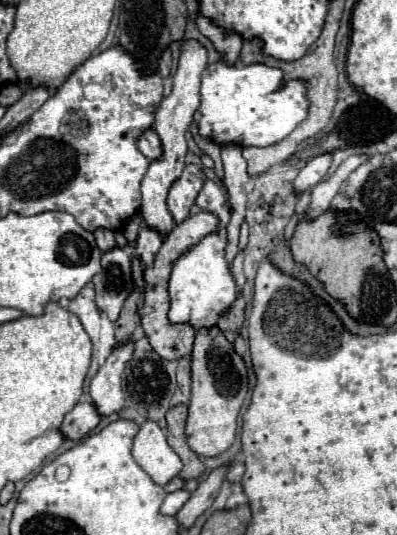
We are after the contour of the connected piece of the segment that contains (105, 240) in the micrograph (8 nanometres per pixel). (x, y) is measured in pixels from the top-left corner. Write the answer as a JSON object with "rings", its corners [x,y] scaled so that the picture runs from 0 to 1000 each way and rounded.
{"rings":[[[242,428],[237,447],[242,447],[242,458],[252,462],[252,469],[272,469],[272,465],[282,465],[292,458],[287,436],[277,428]]]}

